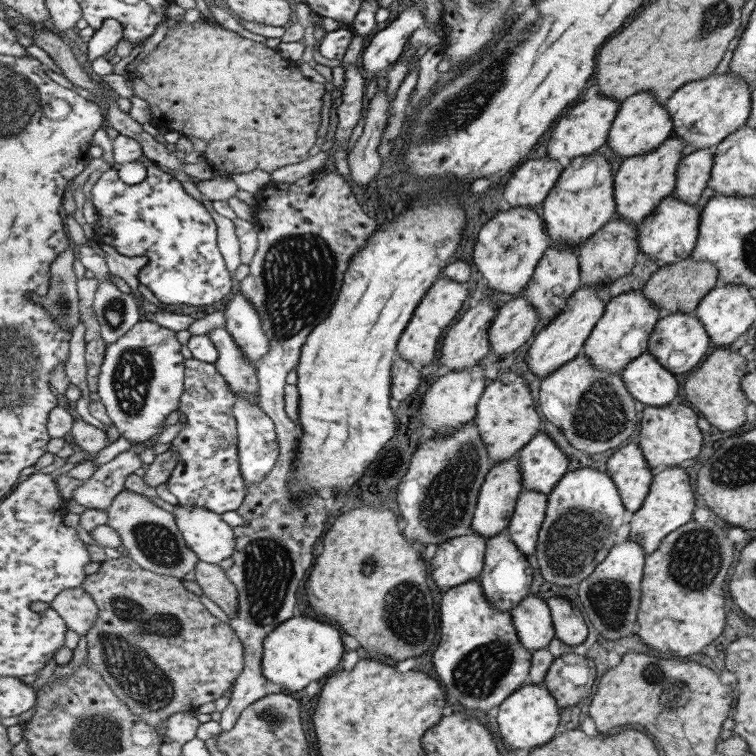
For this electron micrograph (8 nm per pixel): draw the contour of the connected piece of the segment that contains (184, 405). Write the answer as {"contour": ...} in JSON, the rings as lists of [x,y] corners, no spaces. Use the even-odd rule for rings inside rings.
{"contour":[[[191,357],[185,359],[182,365],[184,385],[176,410],[185,416],[185,422],[169,441],[168,450],[176,454],[176,463],[165,483],[167,490],[176,496],[177,505],[201,507],[221,516],[229,510],[236,511],[246,493],[246,482],[241,476],[236,453],[236,422],[230,411],[234,396],[225,379],[216,371],[214,363],[201,362]]]}

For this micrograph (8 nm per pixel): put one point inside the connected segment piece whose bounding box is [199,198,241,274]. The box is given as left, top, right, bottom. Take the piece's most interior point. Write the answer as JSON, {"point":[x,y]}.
{"point":[226,241]}

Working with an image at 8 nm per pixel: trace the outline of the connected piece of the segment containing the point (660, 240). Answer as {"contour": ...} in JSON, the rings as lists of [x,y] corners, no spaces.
{"contour":[[[670,193],[657,203],[656,208],[645,216],[644,220],[636,225],[638,249],[646,256],[661,262],[661,265],[673,264],[689,257],[696,243],[699,217],[700,210],[694,204],[687,204]]]}

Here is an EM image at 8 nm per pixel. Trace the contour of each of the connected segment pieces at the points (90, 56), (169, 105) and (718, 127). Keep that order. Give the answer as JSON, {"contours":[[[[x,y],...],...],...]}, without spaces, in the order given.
{"contours":[[[[105,18],[102,25],[94,32],[89,41],[80,49],[86,55],[85,62],[89,64],[94,62],[97,57],[103,57],[111,48],[115,47],[123,35],[123,27],[117,20]]],[[[177,17],[155,50],[141,57],[141,62],[137,62],[133,72],[126,76],[133,84],[134,96],[145,100],[151,120],[159,128],[207,140],[203,157],[216,175],[231,176],[251,170],[271,174],[283,166],[305,160],[309,148],[317,140],[324,84],[316,84],[302,76],[297,64],[285,60],[275,49],[241,38],[214,19],[199,17],[195,22],[187,23]]],[[[729,73],[711,74],[680,86],[664,103],[672,124],[671,135],[675,134],[680,138],[688,152],[714,147],[728,134],[745,125],[751,112],[750,92],[751,88],[745,81],[731,77]]]]}

